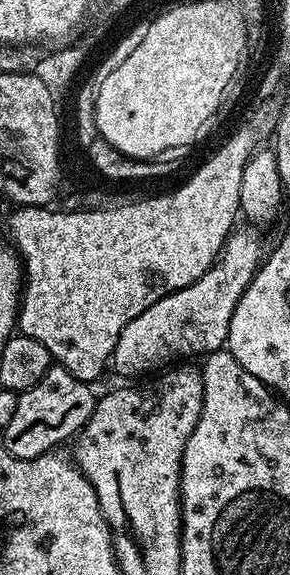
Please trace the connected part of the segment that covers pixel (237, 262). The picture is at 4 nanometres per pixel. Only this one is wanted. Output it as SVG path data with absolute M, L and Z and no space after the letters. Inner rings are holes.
M255 225L236 226L215 264L197 281L193 281L193 285L161 297L149 305L145 313L133 317L133 321L118 335L112 355L112 370L137 379L180 360L177 359L180 355L201 357L220 350L227 341L233 309L237 309L237 301L241 301L265 255L259 231L260 228Z

